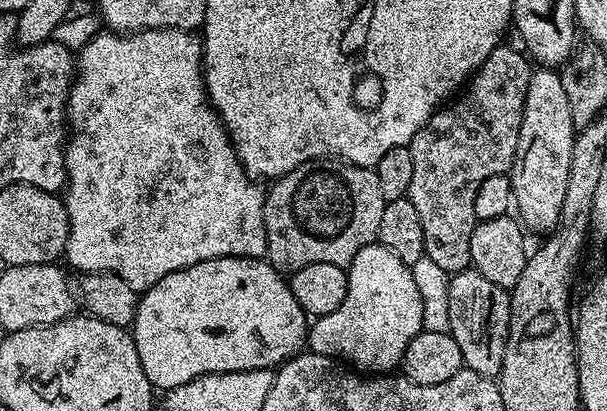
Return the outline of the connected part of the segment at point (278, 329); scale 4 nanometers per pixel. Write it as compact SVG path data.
M216 258L215 260L203 260L194 266L171 272L167 276L163 276L163 280L159 280L159 284L155 284L150 290L144 291L137 300L137 311L135 312L131 333L135 340L135 348L139 352L139 364L143 364L143 372L147 372L147 380L153 385L154 391L168 392L180 386L185 386L196 378L215 376L219 372L273 370L280 367L281 363L287 362L296 354L302 353L307 342L307 315L299 304L299 300L295 300L282 271L270 266L268 261L255 258Z

